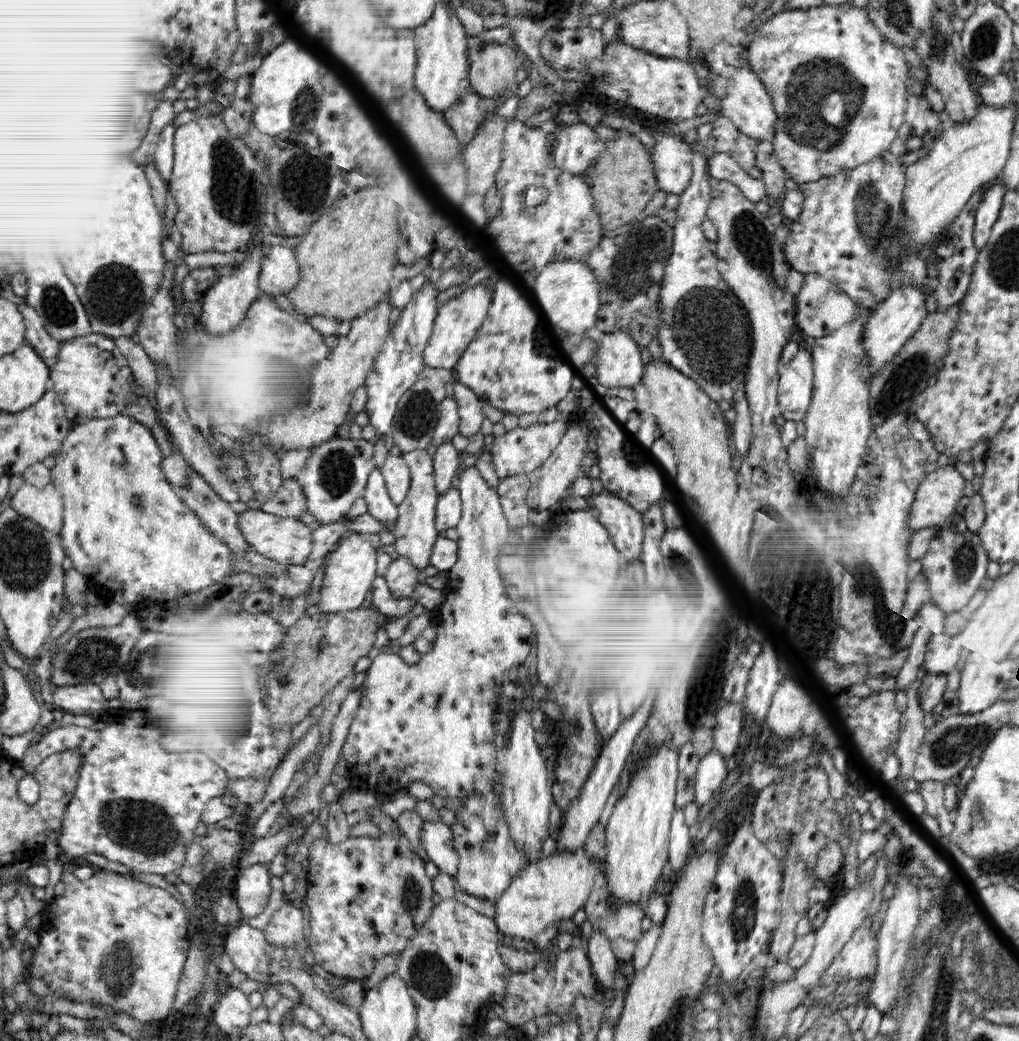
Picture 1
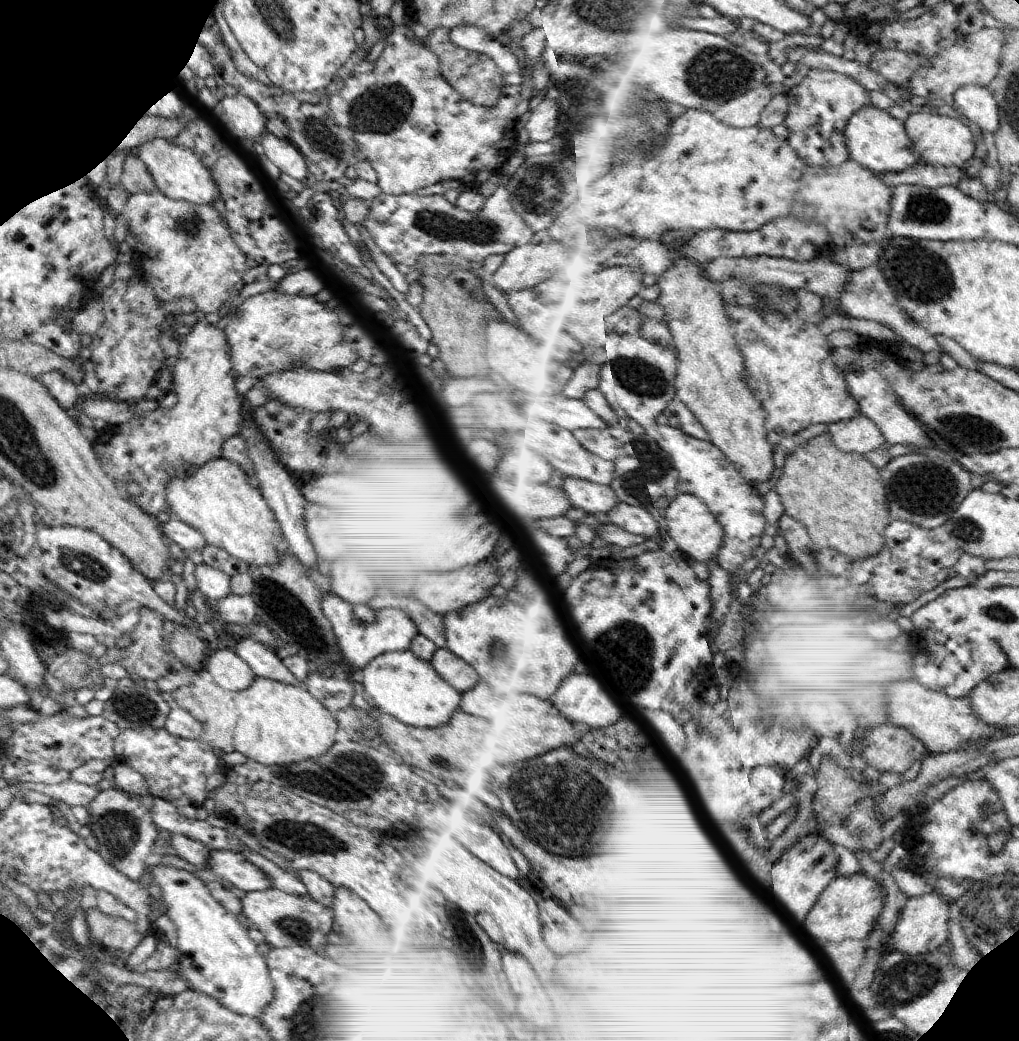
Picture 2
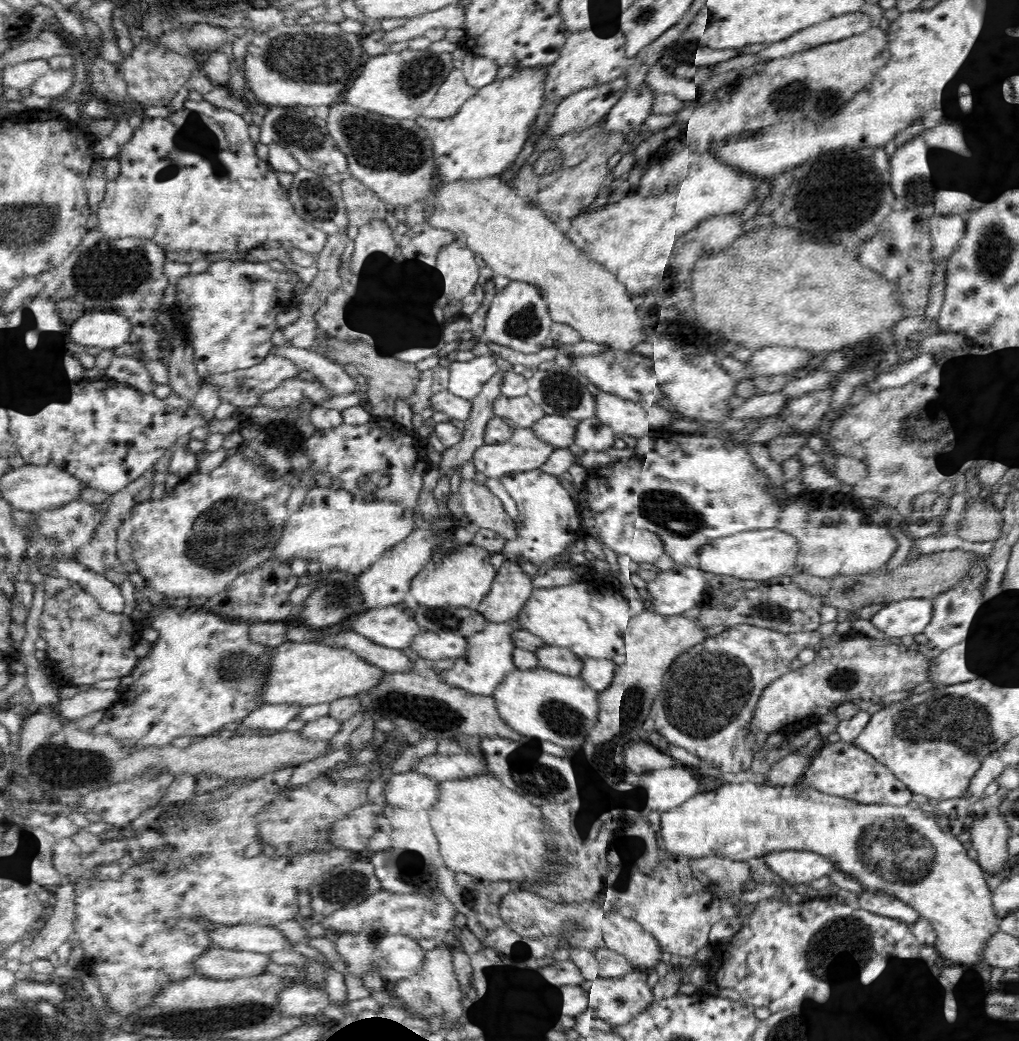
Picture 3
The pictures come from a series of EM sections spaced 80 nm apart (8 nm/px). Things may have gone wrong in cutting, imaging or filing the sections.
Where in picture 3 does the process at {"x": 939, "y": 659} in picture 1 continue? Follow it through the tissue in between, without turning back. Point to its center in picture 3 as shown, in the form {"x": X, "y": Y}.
{"x": 570, "y": 1001}

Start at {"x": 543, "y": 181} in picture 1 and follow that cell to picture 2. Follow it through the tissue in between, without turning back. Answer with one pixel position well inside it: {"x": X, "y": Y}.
{"x": 725, "y": 767}

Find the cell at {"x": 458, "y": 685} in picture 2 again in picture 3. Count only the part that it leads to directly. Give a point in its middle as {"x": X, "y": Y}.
{"x": 558, "y": 659}

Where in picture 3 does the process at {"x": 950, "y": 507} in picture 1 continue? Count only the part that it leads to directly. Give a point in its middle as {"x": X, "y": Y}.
{"x": 616, "y": 931}

